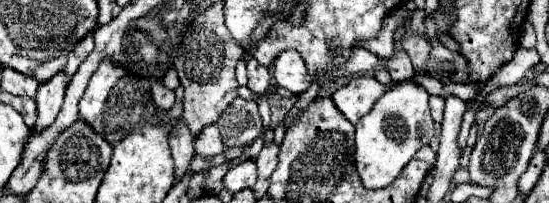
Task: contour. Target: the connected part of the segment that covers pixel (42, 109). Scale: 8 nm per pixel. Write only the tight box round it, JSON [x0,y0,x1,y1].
[31,69,67,133]

